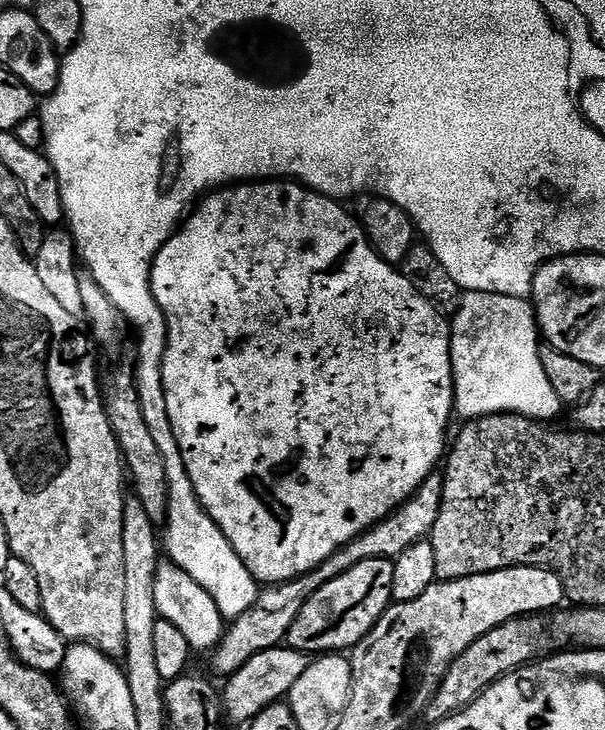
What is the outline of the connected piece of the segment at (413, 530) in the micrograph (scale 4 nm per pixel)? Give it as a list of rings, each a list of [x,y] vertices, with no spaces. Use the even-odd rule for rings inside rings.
[[[443,475],[428,476],[424,485],[395,512],[391,512],[384,520],[379,520],[373,528],[362,535],[346,542],[346,546],[330,554],[326,562],[314,566],[314,570],[281,584],[261,587],[257,591],[254,606],[247,608],[237,620],[231,621],[225,627],[223,636],[207,657],[208,668],[213,672],[211,675],[221,676],[221,678],[230,677],[238,670],[242,670],[242,666],[246,666],[246,662],[250,662],[254,654],[262,654],[262,650],[281,647],[287,641],[290,626],[294,626],[294,618],[302,614],[302,606],[306,606],[306,602],[310,602],[310,598],[314,598],[314,594],[318,594],[318,590],[322,590],[326,582],[334,582],[334,578],[346,574],[346,570],[358,566],[358,562],[394,561],[398,558],[398,554],[402,554],[402,550],[414,546],[419,540],[429,539],[434,530],[434,522],[438,520],[440,495],[443,489]]]

